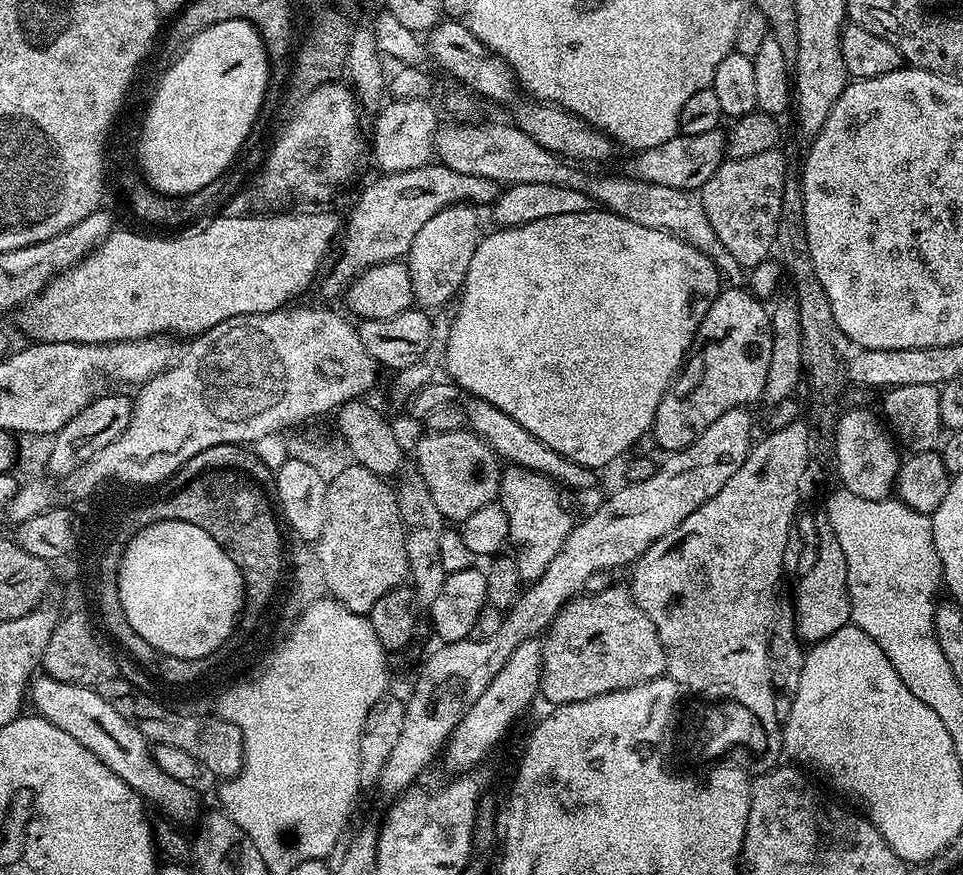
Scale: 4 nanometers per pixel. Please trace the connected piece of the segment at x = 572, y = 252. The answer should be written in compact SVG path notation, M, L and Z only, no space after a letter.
M607 210L558 214L558 218L538 218L538 222L522 226L496 228L489 236L479 237L474 258L470 258L470 270L466 270L464 286L458 293L456 312L452 316L446 372L451 382L469 397L484 400L502 410L538 441L546 442L550 450L558 450L558 454L564 454L570 462L601 470L614 463L627 448L634 447L643 436L649 435L658 402L662 402L668 385L676 379L692 347L694 334L702 318L706 318L706 310L710 310L721 290L721 276L706 254L662 229L640 226Z

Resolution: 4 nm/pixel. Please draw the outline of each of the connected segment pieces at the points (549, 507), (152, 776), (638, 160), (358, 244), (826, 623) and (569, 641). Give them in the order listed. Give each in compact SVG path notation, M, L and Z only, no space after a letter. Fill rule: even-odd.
M508 464L501 471L498 503L502 510L506 510L506 518L510 522L508 538L511 547L516 547L514 559L521 581L531 582L542 578L554 554L562 550L566 538L572 533L574 519L564 496L567 496L565 489L534 470Z
M43 674L37 675L30 685L30 704L33 704L35 715L49 720L60 730L66 730L70 738L74 738L86 750L97 756L122 782L126 782L139 792L149 805L157 804L161 813L169 817L196 816L200 812L200 796L195 792L191 783L170 778L162 766L152 757L149 741L106 698L102 698L95 687L70 682L58 682ZM152 803L152 804L151 804ZM169 812L169 813L168 813ZM200 812L200 813L199 813Z
M720 128L710 130L706 134L677 134L670 142L662 142L662 146L641 148L628 164L627 175L642 182L657 183L659 186L673 187L675 190L691 192L699 190L704 183L718 170L718 166L726 159L724 150L725 133Z
M429 162L414 170L389 172L377 177L373 184L368 184L361 190L348 220L346 216L346 231L338 244L340 257L337 258L332 273L323 277L324 292L328 296L339 297L361 272L375 264L407 257L414 242L414 234L418 234L422 225L430 222L430 218L434 218L438 210L451 204L492 206L495 205L496 196L502 191L501 185L490 178L458 174L458 170L450 170L439 162Z
M826 518L817 519L815 543L814 567L799 577L800 581L796 584L796 600L794 599L796 632L801 641L809 645L830 638L834 630L842 630L852 619L852 604L848 601L846 554L838 538L834 538L834 530Z
M613 586L601 593L581 594L568 601L552 620L544 642L544 669L540 675L539 695L549 700L549 705L573 704L614 690L638 686L654 678L665 675L666 654L654 630L654 622L646 618L641 608L637 608L631 591L627 587Z

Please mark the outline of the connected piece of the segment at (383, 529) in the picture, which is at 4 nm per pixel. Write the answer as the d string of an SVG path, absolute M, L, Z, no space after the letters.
M352 462L337 477L328 480L326 494L326 526L315 545L318 576L327 595L352 612L367 614L390 590L401 587L408 580L406 538L402 534L402 518L398 514L395 487L385 477L378 476Z

